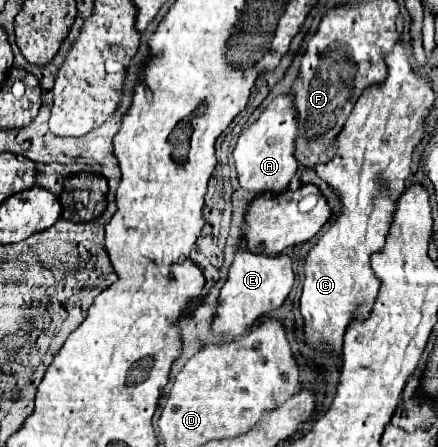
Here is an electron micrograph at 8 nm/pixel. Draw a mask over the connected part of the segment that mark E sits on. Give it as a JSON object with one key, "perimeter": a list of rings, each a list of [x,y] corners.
{"perimeter":[[[238,248],[234,262],[228,272],[228,280],[220,290],[218,306],[214,314],[214,322],[210,332],[220,338],[238,338],[242,336],[252,324],[256,324],[268,312],[280,308],[288,298],[294,284],[292,272],[292,258],[286,254],[278,254],[274,258],[266,258],[262,254],[250,254]]]}

